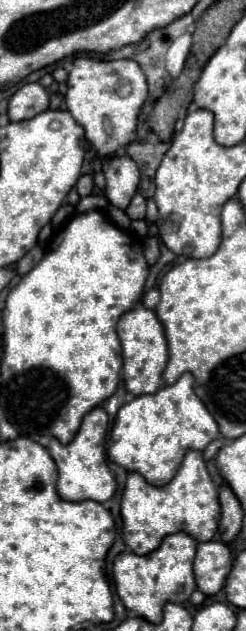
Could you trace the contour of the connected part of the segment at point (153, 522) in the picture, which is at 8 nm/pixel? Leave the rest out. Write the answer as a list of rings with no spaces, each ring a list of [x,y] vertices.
[[[188,450],[176,476],[162,486],[148,484],[138,472],[130,472],[122,494],[122,520],[122,538],[134,554],[150,554],[160,546],[164,536],[174,532],[186,532],[198,542],[212,540],[220,522],[220,502],[202,452]]]

